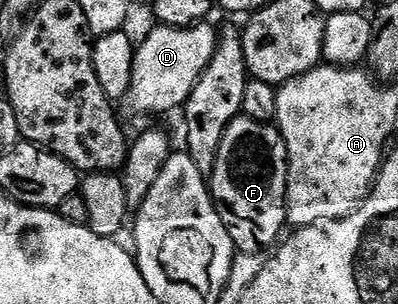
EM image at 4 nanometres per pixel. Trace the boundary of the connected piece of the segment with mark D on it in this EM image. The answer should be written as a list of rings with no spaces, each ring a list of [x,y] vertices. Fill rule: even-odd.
[[[161,24],[135,49],[134,67],[130,73],[128,102],[142,114],[166,114],[169,110],[185,107],[192,88],[208,68],[218,51],[219,31],[210,24],[188,28],[172,28]]]

